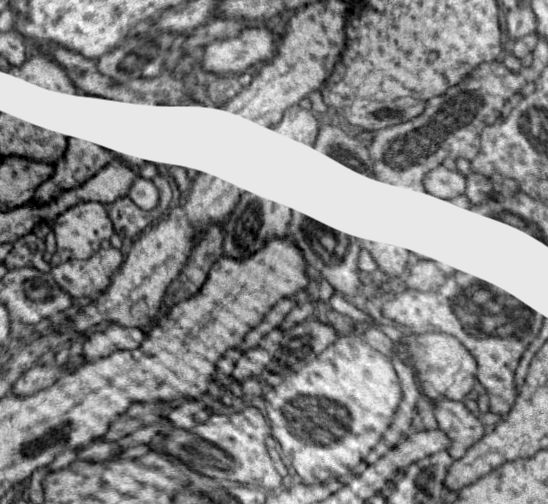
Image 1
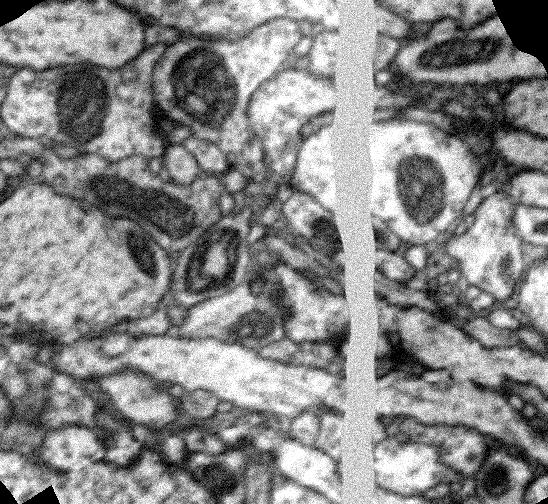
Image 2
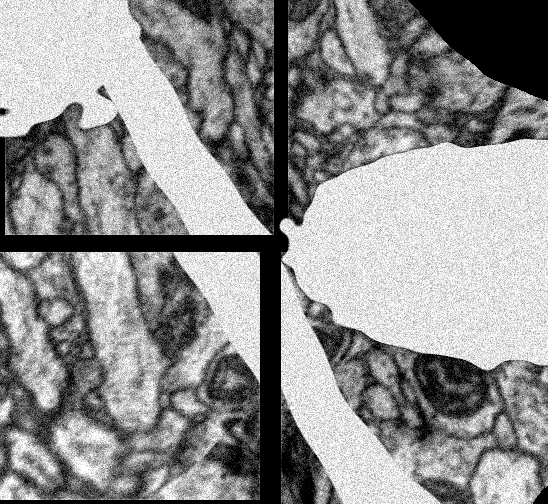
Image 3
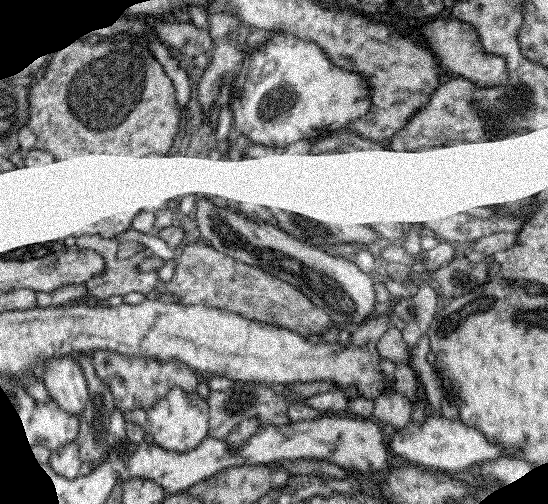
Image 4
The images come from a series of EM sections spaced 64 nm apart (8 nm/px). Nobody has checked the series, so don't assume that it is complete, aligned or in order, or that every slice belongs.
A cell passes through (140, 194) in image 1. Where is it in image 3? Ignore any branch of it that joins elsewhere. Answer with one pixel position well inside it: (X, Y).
(55, 313)

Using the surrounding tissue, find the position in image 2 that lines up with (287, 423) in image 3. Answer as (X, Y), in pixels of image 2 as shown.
(183, 213)

